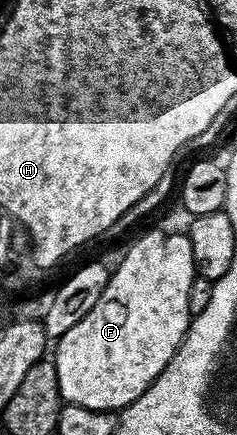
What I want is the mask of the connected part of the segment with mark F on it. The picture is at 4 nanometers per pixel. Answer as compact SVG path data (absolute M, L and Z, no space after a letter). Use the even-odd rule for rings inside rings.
M154 229L144 234L123 255L122 262L113 266L108 287L104 287L104 295L100 295L96 307L92 307L92 311L88 311L88 315L84 315L84 319L72 327L72 331L57 338L58 350L52 353L52 360L63 402L121 411L140 399L140 395L144 395L150 384L166 370L190 330L192 314L188 295L192 291L195 276L192 243L185 232L165 233L162 229Z

